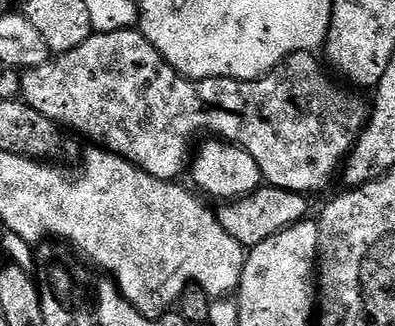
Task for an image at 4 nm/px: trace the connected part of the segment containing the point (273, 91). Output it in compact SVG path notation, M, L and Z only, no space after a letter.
M142 31L95 32L76 49L26 69L22 73L22 95L26 104L56 125L88 136L92 145L124 156L158 180L178 181L179 175L188 171L193 159L193 145L204 134L210 134L245 149L257 162L270 187L312 194L329 187L334 176L336 179L367 125L369 115L368 101L363 101L358 91L342 83L334 84L332 73L317 57L315 52L298 52L285 58L268 76L259 80L209 78L193 81L182 76L144 38Z

